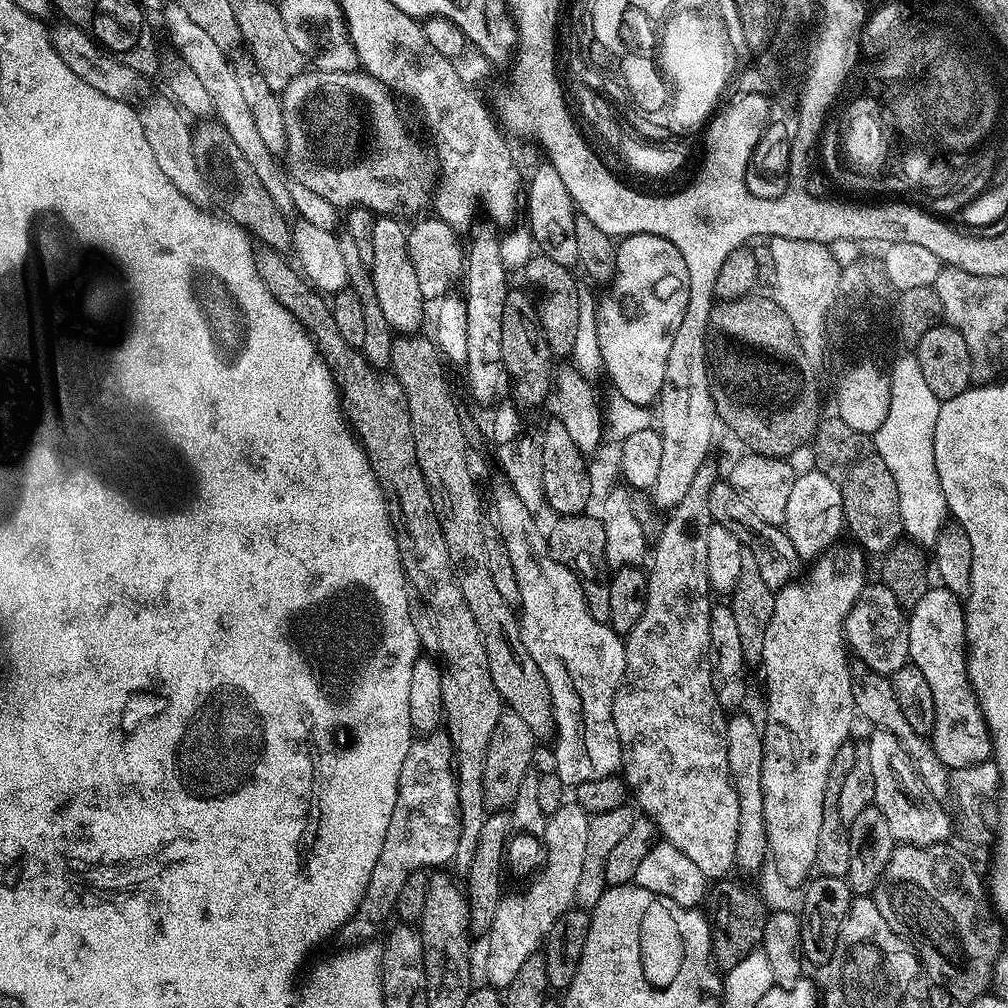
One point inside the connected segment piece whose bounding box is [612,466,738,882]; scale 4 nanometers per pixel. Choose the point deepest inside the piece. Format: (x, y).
(672, 730)

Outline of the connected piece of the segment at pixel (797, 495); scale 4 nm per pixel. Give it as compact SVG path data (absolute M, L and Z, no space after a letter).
M809 470L797 475L786 502L786 522L782 527L790 542L794 542L794 550L800 558L815 558L841 539L840 531L843 533L846 528L842 494L825 472Z

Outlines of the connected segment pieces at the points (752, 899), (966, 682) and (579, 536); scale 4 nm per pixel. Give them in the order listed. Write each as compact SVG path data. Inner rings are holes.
M724 878L711 889L712 912L710 923L712 925L712 958L720 970L727 970L738 966L746 954L757 951L763 945L764 931L770 911L769 905L764 905L764 900L752 888L739 884L733 878Z
M943 586L929 587L922 598L907 613L908 622L908 659L910 663L922 670L926 683L930 686L930 694L934 694L934 730L931 734L932 749L942 758L944 765L950 769L969 768L989 763L993 759L992 731L984 720L984 711L978 702L976 692L972 688L968 673L968 639L966 638L966 622L961 597L954 595L949 588Z
M581 514L553 519L552 529L547 529L550 554L566 566L579 580L586 606L598 622L608 623L610 618L610 569L606 558L606 530L599 515Z

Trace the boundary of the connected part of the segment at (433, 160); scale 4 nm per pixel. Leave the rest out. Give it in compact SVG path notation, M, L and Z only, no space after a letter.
M305 70L282 96L291 179L322 194L333 209L369 208L372 214L405 218L429 207L440 165L435 151L408 133L395 98L393 89L363 70Z

